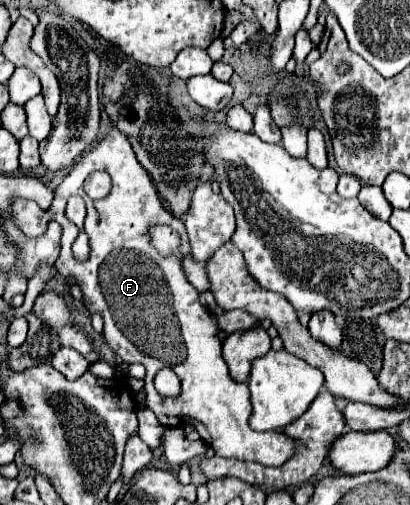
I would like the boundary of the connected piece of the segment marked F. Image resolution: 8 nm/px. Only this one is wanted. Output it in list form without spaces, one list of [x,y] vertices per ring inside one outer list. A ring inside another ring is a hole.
[[[112,128],[90,152],[84,152],[80,162],[72,166],[56,188],[50,216],[62,226],[62,250],[56,260],[58,272],[64,278],[74,276],[78,280],[90,314],[100,312],[104,316],[106,344],[126,364],[140,362],[146,366],[146,400],[158,422],[162,426],[180,426],[190,418],[202,440],[208,446],[212,442],[218,456],[250,460],[262,466],[284,464],[298,446],[284,432],[254,432],[248,426],[250,390],[246,382],[234,382],[228,374],[216,316],[200,304],[200,292],[188,284],[178,260],[158,256],[152,244],[148,244],[144,232],[152,224],[168,224],[182,232],[182,252],[190,254],[184,222],[164,210],[148,172],[136,160],[124,132]],[[96,170],[112,176],[112,190],[102,200],[88,198],[82,188],[86,176]],[[72,194],[82,196],[88,208],[84,220],[90,244],[88,260],[76,260],[72,254],[72,244],[80,234],[78,226],[64,214],[66,200]],[[162,368],[170,368],[180,378],[180,394],[174,398],[160,396],[154,388],[154,376]]]

